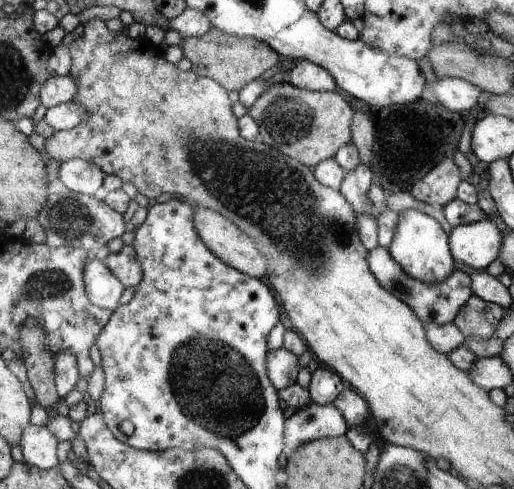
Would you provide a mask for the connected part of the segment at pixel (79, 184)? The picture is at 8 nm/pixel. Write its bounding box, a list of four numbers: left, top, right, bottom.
[58,159,106,195]

